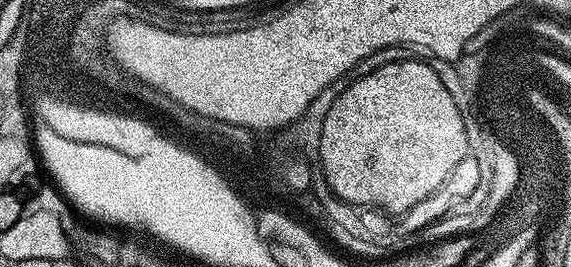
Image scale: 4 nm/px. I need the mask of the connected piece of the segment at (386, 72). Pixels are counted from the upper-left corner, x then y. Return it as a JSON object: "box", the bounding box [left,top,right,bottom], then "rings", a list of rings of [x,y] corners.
{"box":[318,57,469,216],"rings":[[[407,57],[398,63],[385,63],[367,75],[347,82],[324,119],[318,140],[319,163],[335,196],[353,207],[374,207],[387,214],[403,216],[412,206],[436,192],[454,167],[469,154],[467,124],[452,93],[436,77],[429,62]]]}

